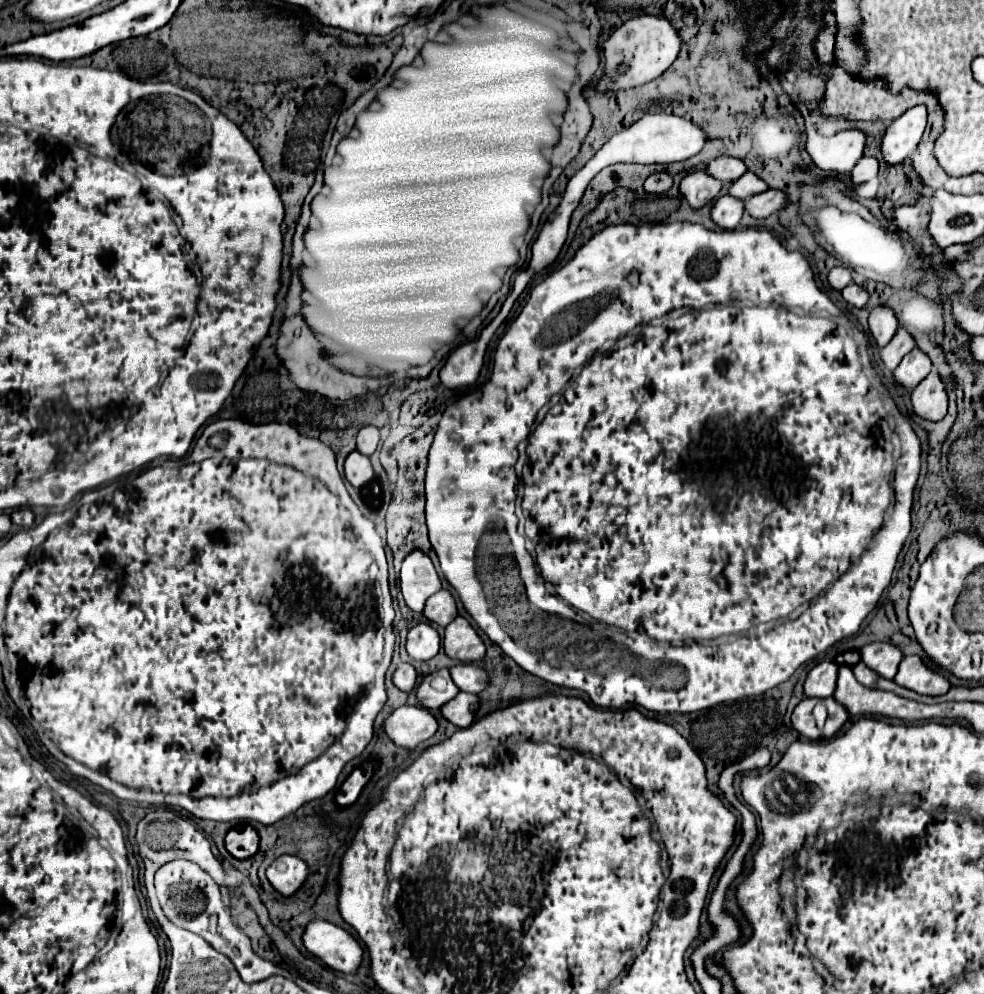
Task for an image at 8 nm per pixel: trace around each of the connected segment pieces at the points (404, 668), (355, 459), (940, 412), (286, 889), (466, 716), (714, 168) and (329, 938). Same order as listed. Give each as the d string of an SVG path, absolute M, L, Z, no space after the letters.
M401 662L401 664L397 666L395 674L393 674L393 684L395 684L399 690L403 690L403 692L409 692L409 690L415 686L415 678L417 678L417 674L415 674L415 668L413 668L411 664L405 664L405 662Z
M351 452L345 460L345 478L353 488L361 488L373 478L373 468L367 456L359 452Z
M935 370L913 390L911 404L913 414L929 422L939 422L947 414L947 392Z
M289 854L279 856L267 868L267 878L271 886L283 896L295 894L297 888L301 888L301 884L305 882L307 874L309 874L307 864L297 856L289 856Z
M459 692L453 700L449 700L443 708L441 714L455 726L459 728L467 728L473 722L473 716L479 708L479 698L475 694L467 694L467 692Z
M721 156L721 158L715 158L711 160L707 166L705 166L705 172L709 172L713 178L721 180L721 182L735 182L741 174L747 172L745 164L737 158L729 158L729 156Z
M313 918L303 930L303 946L337 972L355 972L361 964L363 950L359 942L343 928L319 918Z

